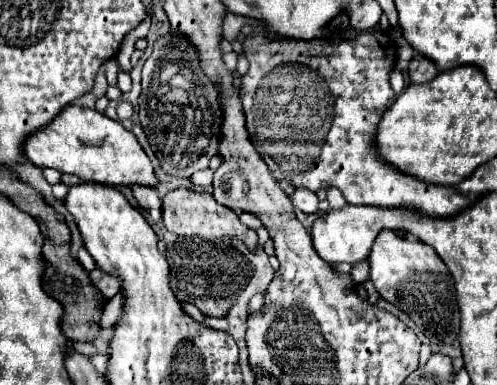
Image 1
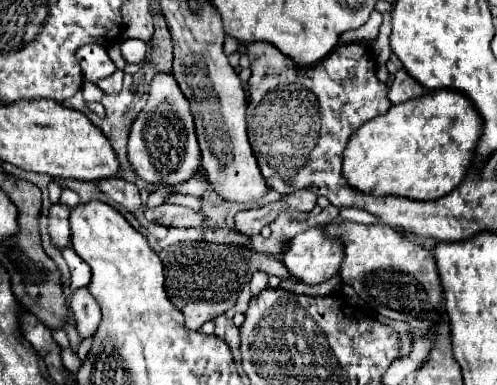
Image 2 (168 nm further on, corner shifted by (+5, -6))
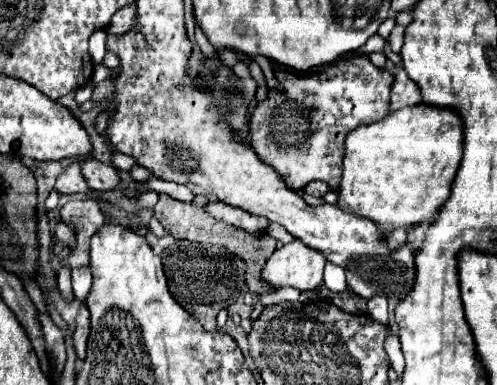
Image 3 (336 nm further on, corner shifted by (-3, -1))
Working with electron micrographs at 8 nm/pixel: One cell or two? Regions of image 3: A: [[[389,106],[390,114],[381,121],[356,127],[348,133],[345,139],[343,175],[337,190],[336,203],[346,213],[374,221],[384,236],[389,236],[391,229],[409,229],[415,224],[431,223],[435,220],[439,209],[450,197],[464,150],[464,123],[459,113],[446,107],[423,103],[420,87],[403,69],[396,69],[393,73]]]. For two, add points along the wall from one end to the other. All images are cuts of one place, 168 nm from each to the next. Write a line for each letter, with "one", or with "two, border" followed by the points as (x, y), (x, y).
A: two, border (421, 102), (406, 107), (391, 111)

